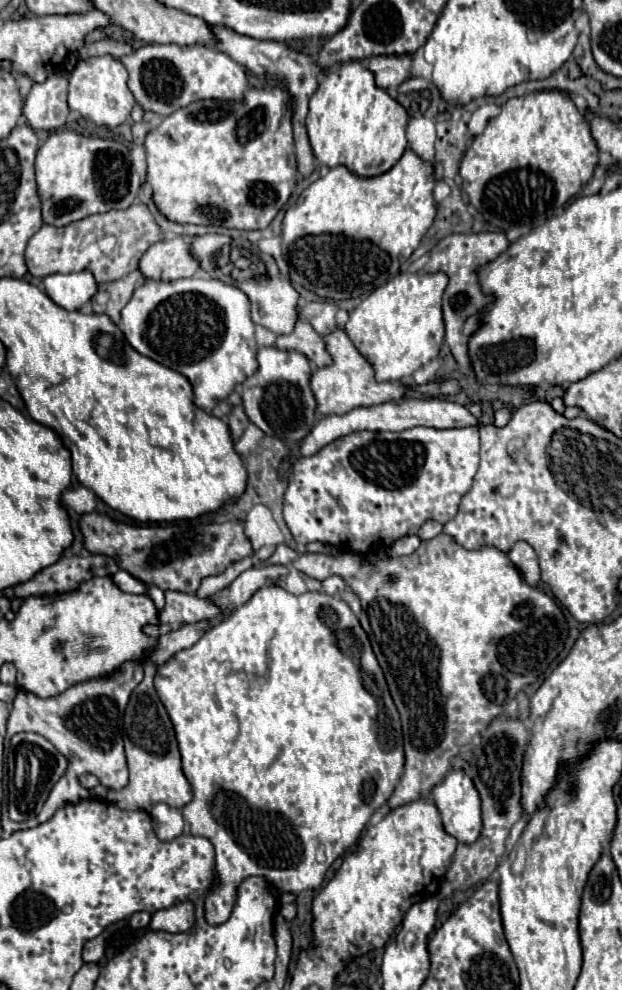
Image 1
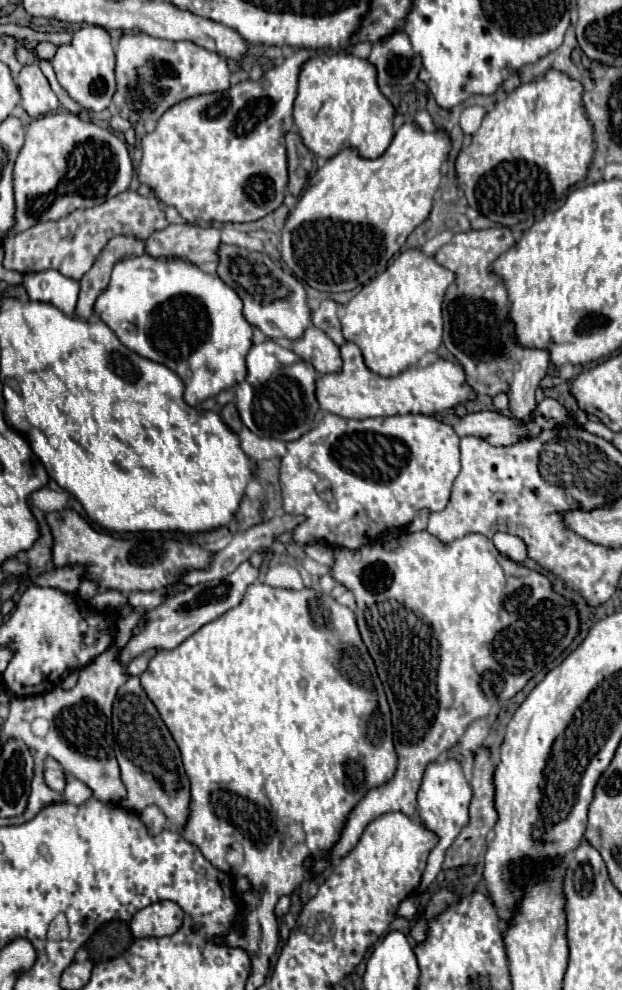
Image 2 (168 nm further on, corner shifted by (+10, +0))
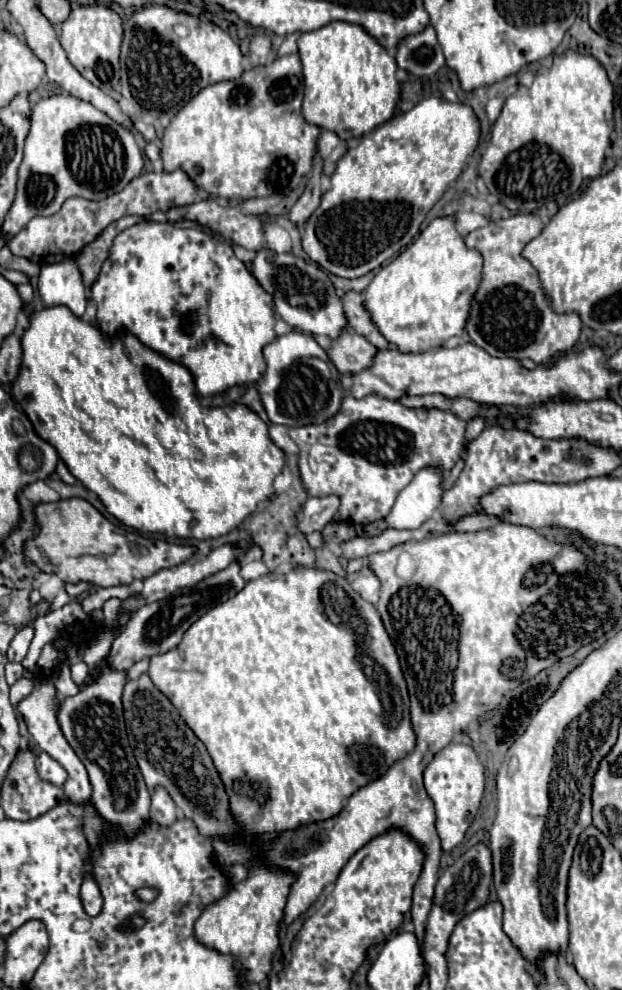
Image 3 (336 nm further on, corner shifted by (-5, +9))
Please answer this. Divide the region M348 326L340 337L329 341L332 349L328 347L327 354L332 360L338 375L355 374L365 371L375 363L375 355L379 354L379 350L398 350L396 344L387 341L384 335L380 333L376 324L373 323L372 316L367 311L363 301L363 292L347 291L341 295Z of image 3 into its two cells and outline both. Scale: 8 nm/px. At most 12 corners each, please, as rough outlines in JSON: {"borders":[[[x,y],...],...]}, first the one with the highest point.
{"borders":[[[363,292],[341,295],[349,328],[379,350],[398,350],[380,333]],[[351,328],[329,341],[340,376],[367,370],[379,354]]]}

